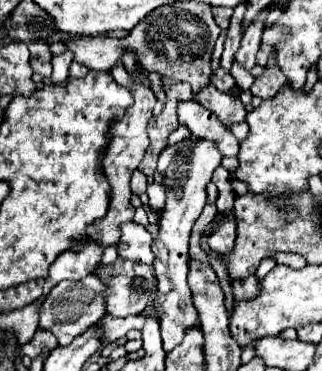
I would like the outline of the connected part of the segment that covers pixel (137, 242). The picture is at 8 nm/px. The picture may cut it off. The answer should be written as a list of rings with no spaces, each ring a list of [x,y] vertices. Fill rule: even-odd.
[[[124,223],[122,225],[122,237],[118,241],[118,255],[152,265],[154,253],[152,253],[152,235],[144,225],[138,223]]]

